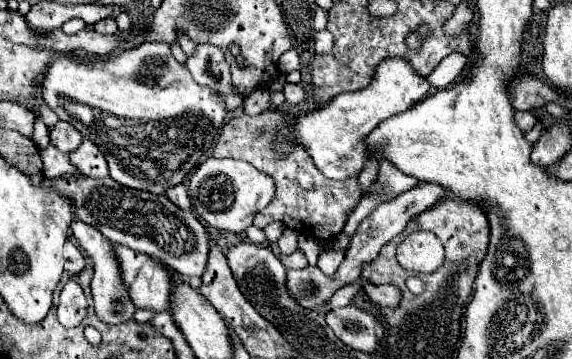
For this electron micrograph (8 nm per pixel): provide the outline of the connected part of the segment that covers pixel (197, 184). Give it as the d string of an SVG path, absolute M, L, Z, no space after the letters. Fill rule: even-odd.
M208 158L198 166L188 184L188 194L194 212L208 226L214 226L218 230L228 230L234 234L244 232L252 224L254 214L258 214L272 202L274 192L276 192L274 180L242 160Z

